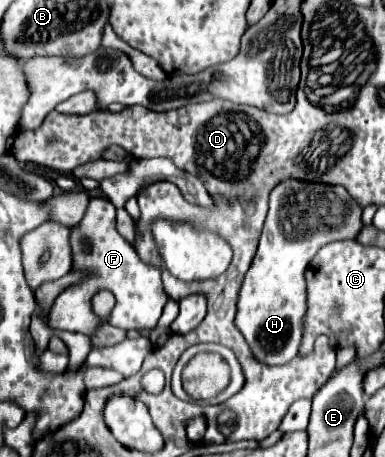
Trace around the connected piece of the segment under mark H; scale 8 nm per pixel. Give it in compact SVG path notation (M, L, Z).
M286 179L280 181L272 193L270 193L270 211L262 229L258 253L252 261L252 267L248 269L248 275L244 277L240 299L238 299L238 315L236 325L244 333L252 353L268 365L284 365L292 357L298 355L298 347L304 337L304 317L306 317L306 269L312 261L312 257L320 251L320 247L342 241L342 239L354 239L362 229L362 209L356 205L356 201L350 199L348 191L340 185L328 185L328 183L310 183L300 179Z

